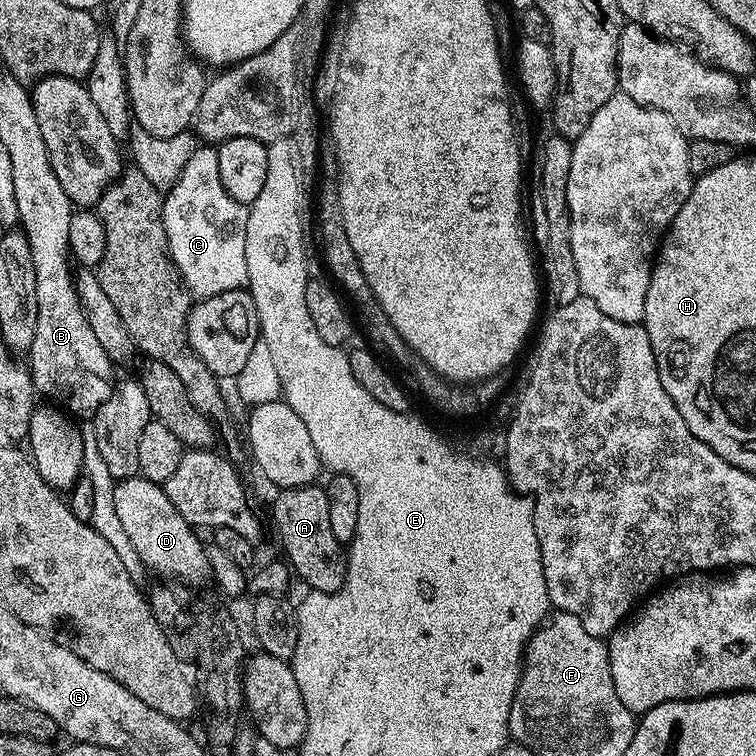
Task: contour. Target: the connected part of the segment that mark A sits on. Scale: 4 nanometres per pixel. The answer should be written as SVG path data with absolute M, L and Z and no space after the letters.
M323 487L285 488L272 500L272 524L280 535L291 571L301 576L314 592L337 592L344 584L348 558L346 548L334 537L330 527L329 503Z

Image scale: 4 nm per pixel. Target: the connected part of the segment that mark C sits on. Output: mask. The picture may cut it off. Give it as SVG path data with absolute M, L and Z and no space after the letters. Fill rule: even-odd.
M197 146L182 174L164 196L164 225L168 254L180 272L185 288L193 297L205 300L214 294L241 291L248 283L246 266L246 218L248 209L223 188L218 170L218 152L212 146Z

